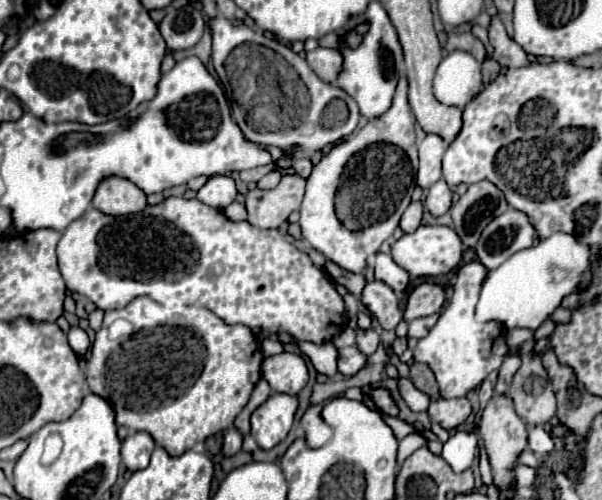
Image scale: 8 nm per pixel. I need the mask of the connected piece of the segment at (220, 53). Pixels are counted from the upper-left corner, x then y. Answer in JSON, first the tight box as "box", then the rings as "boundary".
{"box":[211,16,259,86],"boundary":[[[217,16],[215,20],[211,20],[211,28],[213,28],[213,66],[215,66],[215,72],[219,74],[219,80],[227,86],[225,68],[223,68],[225,58],[237,44],[259,42],[259,36],[251,28],[235,26],[223,16]]]}

